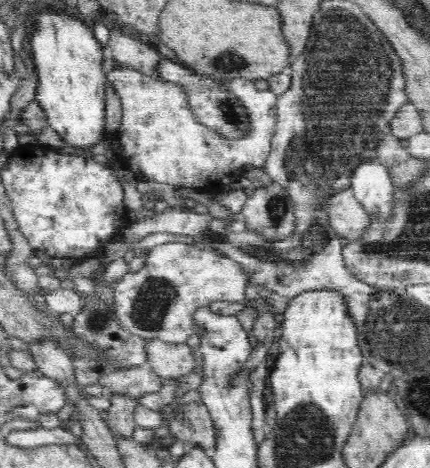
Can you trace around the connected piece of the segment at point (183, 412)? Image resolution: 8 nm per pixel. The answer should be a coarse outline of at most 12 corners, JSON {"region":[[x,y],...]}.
{"region":[[202,402],[182,404],[168,426],[172,437],[211,452],[214,425]]}

